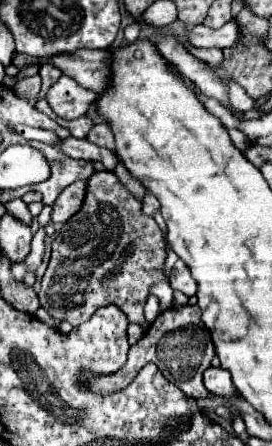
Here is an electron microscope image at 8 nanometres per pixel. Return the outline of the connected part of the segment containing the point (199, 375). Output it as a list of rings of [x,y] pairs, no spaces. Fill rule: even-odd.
[[[191,304],[173,306],[161,312],[157,320],[147,328],[143,338],[131,346],[129,358],[121,370],[117,370],[115,374],[107,374],[107,376],[95,376],[95,378],[89,376],[89,380],[85,380],[87,382],[85,386],[93,394],[103,394],[103,396],[121,392],[125,386],[129,386],[129,382],[133,382],[133,378],[145,364],[153,362],[159,366],[163,376],[171,380],[175,386],[179,386],[187,396],[205,398],[209,396],[209,392],[203,386],[203,372],[211,366],[213,356],[215,356],[215,346],[211,340],[211,332],[201,322],[201,308],[191,306]]]

